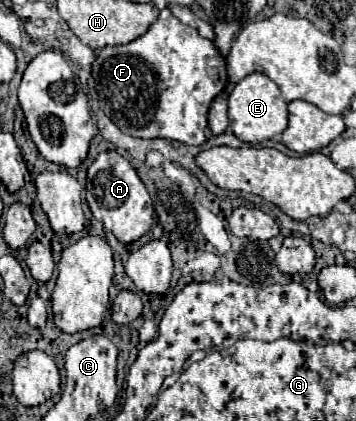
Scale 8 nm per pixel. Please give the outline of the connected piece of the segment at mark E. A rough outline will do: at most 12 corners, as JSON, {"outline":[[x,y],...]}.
{"outline":[[263,73],[229,93],[229,125],[257,145],[287,127],[287,103]]}

